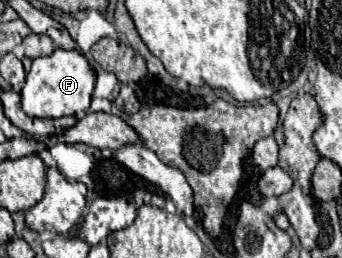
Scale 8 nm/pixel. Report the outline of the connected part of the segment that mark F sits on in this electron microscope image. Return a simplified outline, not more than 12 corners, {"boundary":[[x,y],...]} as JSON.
{"boundary":[[78,51],[32,61],[20,91],[28,117],[90,107],[94,73]]}

